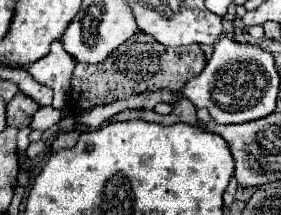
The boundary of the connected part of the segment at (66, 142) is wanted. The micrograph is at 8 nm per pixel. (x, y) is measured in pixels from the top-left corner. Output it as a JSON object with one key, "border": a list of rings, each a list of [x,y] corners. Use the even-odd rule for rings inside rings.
{"border":[[[66,131],[66,133],[58,133],[58,137],[52,143],[52,151],[60,151],[60,149],[68,149],[74,147],[76,141],[80,137],[80,131]]]}

